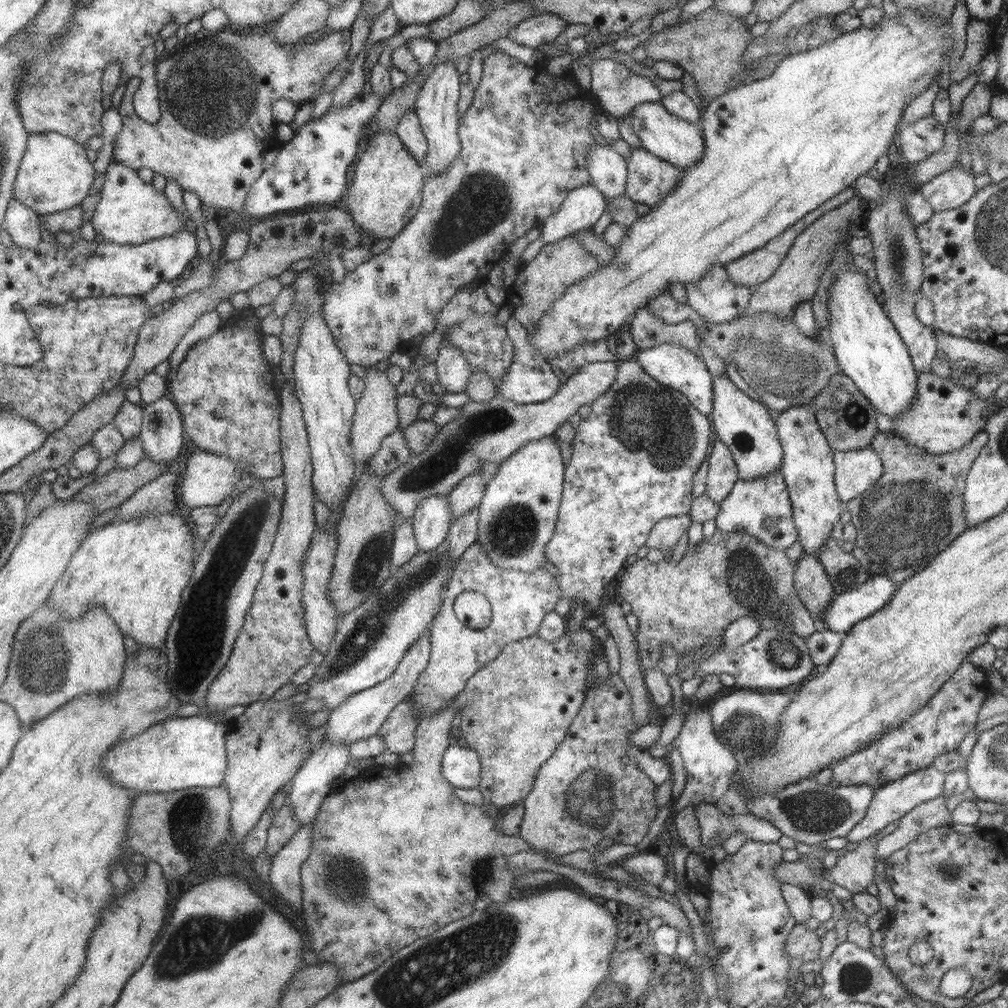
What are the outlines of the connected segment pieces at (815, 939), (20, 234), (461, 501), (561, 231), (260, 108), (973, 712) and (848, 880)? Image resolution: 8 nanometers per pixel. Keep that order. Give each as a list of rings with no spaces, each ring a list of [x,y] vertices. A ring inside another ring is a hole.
[[[803,923],[796,924],[787,936],[783,950],[791,961],[793,958],[803,963],[816,960],[820,950],[820,937],[814,931],[807,930]]]
[[[14,198],[6,214],[5,226],[12,234],[15,243],[23,248],[36,249],[43,238],[39,218],[38,212],[18,198]]]
[[[477,472],[473,476],[461,481],[450,492],[450,507],[454,514],[454,520],[462,514],[473,511],[479,507],[488,490],[488,483],[483,480],[483,472]]]
[[[591,184],[570,190],[557,212],[539,226],[542,242],[552,243],[578,230],[592,228],[606,210],[605,203],[606,198]]]
[[[201,27],[197,32],[195,32],[194,37],[197,39],[191,44],[183,44],[181,52],[179,54],[172,55],[171,57],[164,59],[156,66],[157,82],[160,90],[160,99],[162,100],[162,117],[157,124],[151,124],[146,120],[143,120],[141,116],[138,115],[136,111],[136,105],[134,104],[134,98],[136,97],[136,92],[142,85],[143,79],[139,77],[132,78],[126,86],[126,93],[119,106],[120,113],[123,115],[123,132],[121,132],[120,137],[116,140],[114,149],[113,161],[119,161],[120,163],[126,164],[136,171],[139,168],[149,168],[153,172],[163,175],[167,180],[168,178],[175,178],[179,184],[186,191],[196,192],[204,201],[206,208],[212,208],[213,210],[218,209],[221,213],[227,210],[228,212],[236,212],[237,214],[244,214],[246,210],[247,199],[250,198],[250,190],[259,178],[263,176],[266,171],[265,166],[263,166],[263,158],[269,150],[281,148],[283,143],[277,138],[277,126],[278,120],[275,118],[274,106],[275,102],[280,98],[288,98],[292,100],[295,104],[302,105],[314,98],[317,98],[321,94],[323,85],[326,83],[326,78],[347,58],[349,54],[349,48],[351,48],[351,29],[345,29],[342,31],[331,31],[330,33],[325,33],[318,42],[314,43],[304,43],[299,41],[298,43],[276,43],[274,41],[273,31],[264,31],[264,29],[253,29],[253,30],[240,30],[237,28],[229,28],[222,30],[221,32],[211,32],[211,30],[205,30]]]
[[[964,660],[941,688],[913,716],[904,720],[895,730],[857,752],[843,756],[832,766],[832,779],[840,785],[867,785],[879,788],[884,784],[931,766],[933,758],[954,751],[965,735],[974,728],[976,718],[989,688],[987,671]]]
[[[878,836],[865,838],[852,852],[846,852],[836,860],[826,877],[834,884],[853,893],[866,893],[873,883],[875,872],[875,847]]]

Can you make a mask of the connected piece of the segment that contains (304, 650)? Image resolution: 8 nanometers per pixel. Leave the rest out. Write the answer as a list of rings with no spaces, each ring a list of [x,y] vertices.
[[[287,380],[281,384],[280,400],[282,401],[282,457],[284,461],[284,479],[286,493],[284,496],[284,509],[282,512],[282,522],[278,532],[278,538],[274,544],[274,550],[267,559],[264,568],[264,577],[258,584],[254,603],[251,610],[247,613],[245,624],[239,633],[237,642],[234,646],[231,658],[227,661],[226,667],[211,685],[207,695],[209,708],[223,710],[231,706],[250,705],[257,701],[265,701],[274,698],[275,694],[286,684],[291,682],[291,678],[305,668],[314,659],[315,647],[311,642],[307,628],[305,606],[303,606],[303,591],[306,586],[306,558],[317,528],[317,518],[315,518],[315,491],[312,480],[314,479],[314,464],[312,457],[312,446],[304,415],[303,405],[298,398],[296,384],[291,386]]]

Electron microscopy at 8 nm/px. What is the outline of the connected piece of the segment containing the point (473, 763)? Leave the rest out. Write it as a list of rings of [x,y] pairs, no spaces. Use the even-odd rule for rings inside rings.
[[[451,745],[442,765],[442,773],[457,788],[475,789],[482,783],[482,758],[471,747]]]

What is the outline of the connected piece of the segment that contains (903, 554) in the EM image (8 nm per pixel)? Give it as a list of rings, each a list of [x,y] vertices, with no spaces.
[[[893,430],[878,431],[870,446],[879,455],[883,473],[867,491],[843,503],[856,530],[853,557],[866,571],[867,579],[886,574],[900,584],[932,562],[968,526],[964,517],[963,491],[970,467],[988,439],[980,430],[969,444],[953,452],[929,454],[908,443]]]

